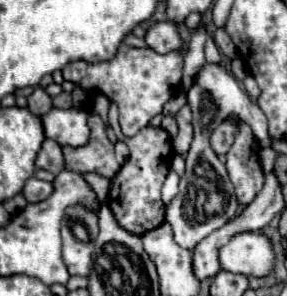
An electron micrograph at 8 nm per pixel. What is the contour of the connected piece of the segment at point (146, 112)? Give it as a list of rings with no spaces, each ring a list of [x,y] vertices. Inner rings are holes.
[[[121,45],[119,53],[111,61],[87,63],[77,61],[69,63],[63,69],[65,81],[75,83],[81,89],[91,93],[103,93],[105,97],[119,97],[119,119],[123,135],[137,135],[143,125],[147,125],[157,113],[161,113],[163,105],[179,91],[183,73],[183,57],[179,53],[159,55],[153,49],[135,49],[129,45]]]

